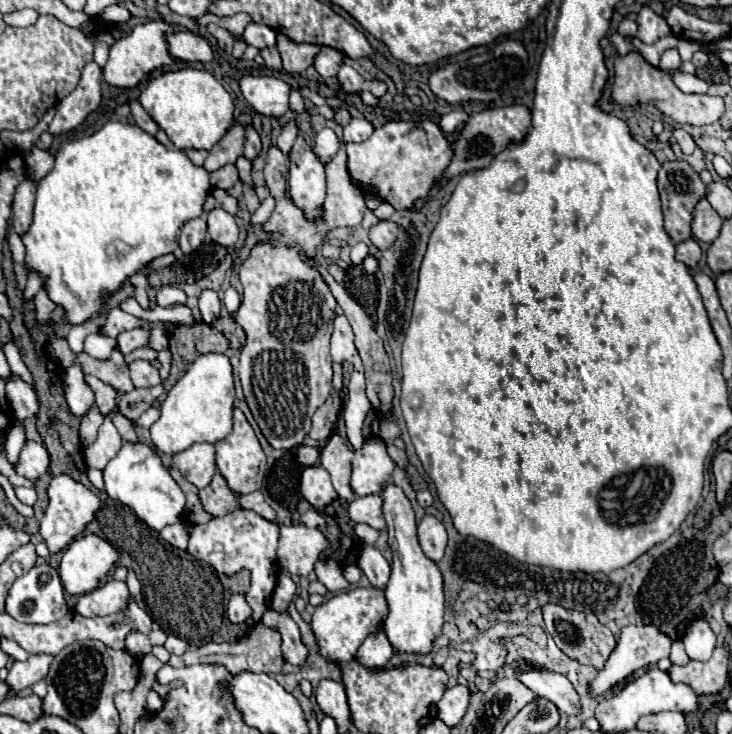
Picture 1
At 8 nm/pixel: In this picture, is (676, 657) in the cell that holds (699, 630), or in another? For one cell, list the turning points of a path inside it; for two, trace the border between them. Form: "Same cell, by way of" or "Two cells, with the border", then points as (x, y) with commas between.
Two cells, with the border (680, 636), (683, 640), (683, 643), (685, 644), (685, 649), (688, 657), (690, 658), (690, 661)

